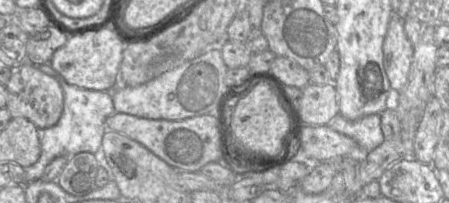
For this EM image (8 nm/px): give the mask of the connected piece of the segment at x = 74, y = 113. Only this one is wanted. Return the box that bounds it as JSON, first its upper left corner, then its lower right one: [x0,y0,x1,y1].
[24,63,115,183]

